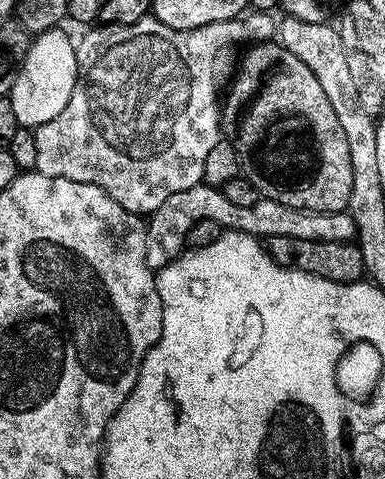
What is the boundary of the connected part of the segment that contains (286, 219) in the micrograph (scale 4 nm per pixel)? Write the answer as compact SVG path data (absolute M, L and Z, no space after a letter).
M202 183L187 191L179 191L179 195L171 195L171 199L167 199L167 203L163 203L163 207L156 209L148 218L147 263L149 268L156 271L166 264L182 248L180 245L185 241L185 232L200 221L214 221L217 225L225 225L221 227L229 231L254 235L265 233L266 238L290 237L291 239L315 239L323 243L349 243L357 236L357 224L347 211L324 213L310 209L296 209L268 199L259 199L251 207L239 207L235 203L230 203L227 195L223 195L220 188Z

